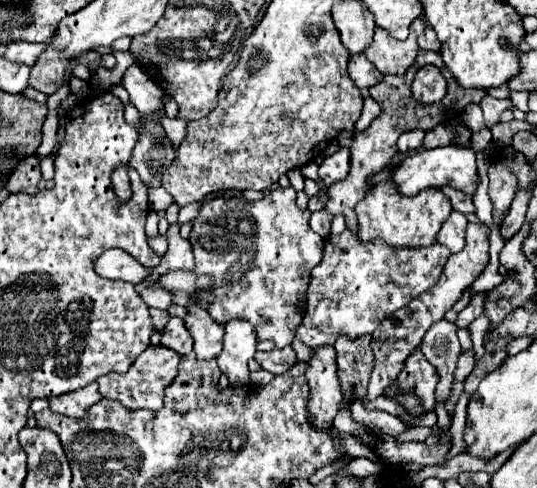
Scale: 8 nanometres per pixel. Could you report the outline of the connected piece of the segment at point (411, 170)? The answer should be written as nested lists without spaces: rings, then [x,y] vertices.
[[[438,147],[438,149],[430,149],[430,151],[422,151],[414,157],[408,157],[404,159],[394,175],[390,177],[400,193],[404,195],[414,195],[426,187],[442,187],[442,185],[448,185],[448,187],[454,187],[458,191],[464,191],[468,195],[474,195],[476,189],[478,189],[478,171],[476,171],[476,157],[474,157],[474,151],[472,149],[458,149],[458,147]]]

